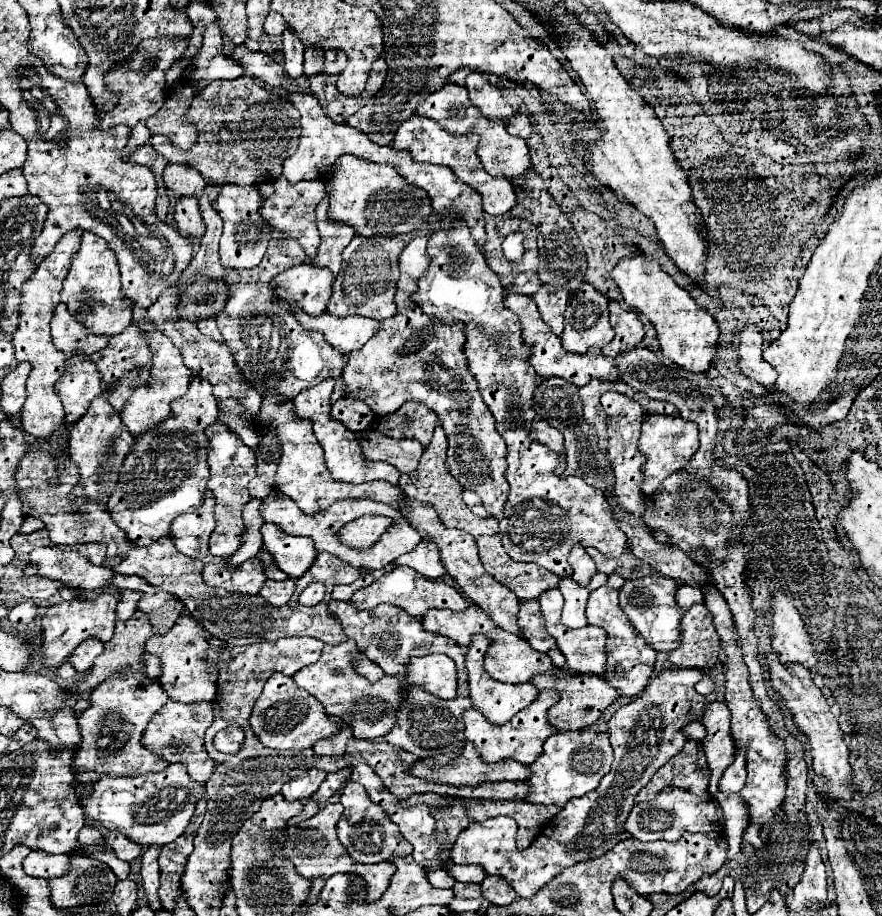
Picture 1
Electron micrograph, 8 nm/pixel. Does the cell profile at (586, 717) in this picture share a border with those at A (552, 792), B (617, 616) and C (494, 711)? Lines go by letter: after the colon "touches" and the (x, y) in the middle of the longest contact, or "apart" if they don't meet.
A: touches (573, 730)
B: touches (610, 685)
C: touches (533, 685)

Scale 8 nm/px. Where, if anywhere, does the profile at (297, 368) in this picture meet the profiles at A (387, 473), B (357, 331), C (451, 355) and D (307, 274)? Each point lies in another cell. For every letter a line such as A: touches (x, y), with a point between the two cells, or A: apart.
A: touches (317, 384)
B: touches (319, 332)
C: touches (341, 375)
D: touches (277, 295)

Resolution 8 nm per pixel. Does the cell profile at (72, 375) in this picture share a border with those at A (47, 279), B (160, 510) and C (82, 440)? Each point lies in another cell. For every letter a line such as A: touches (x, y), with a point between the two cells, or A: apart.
A: touches (57, 393)
B: apart
C: touches (89, 407)

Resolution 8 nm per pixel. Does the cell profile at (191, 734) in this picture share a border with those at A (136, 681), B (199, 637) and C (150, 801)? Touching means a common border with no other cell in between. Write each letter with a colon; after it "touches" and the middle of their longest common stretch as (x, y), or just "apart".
A: touches (143, 731)
B: touches (189, 702)
C: touches (187, 772)

